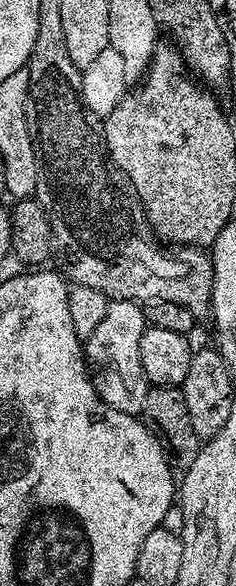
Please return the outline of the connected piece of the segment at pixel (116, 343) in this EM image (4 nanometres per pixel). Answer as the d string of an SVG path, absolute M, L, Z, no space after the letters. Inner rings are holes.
M111 301L93 335L85 339L83 356L97 395L122 413L142 414L149 382L141 367L141 335L149 326L138 301Z

